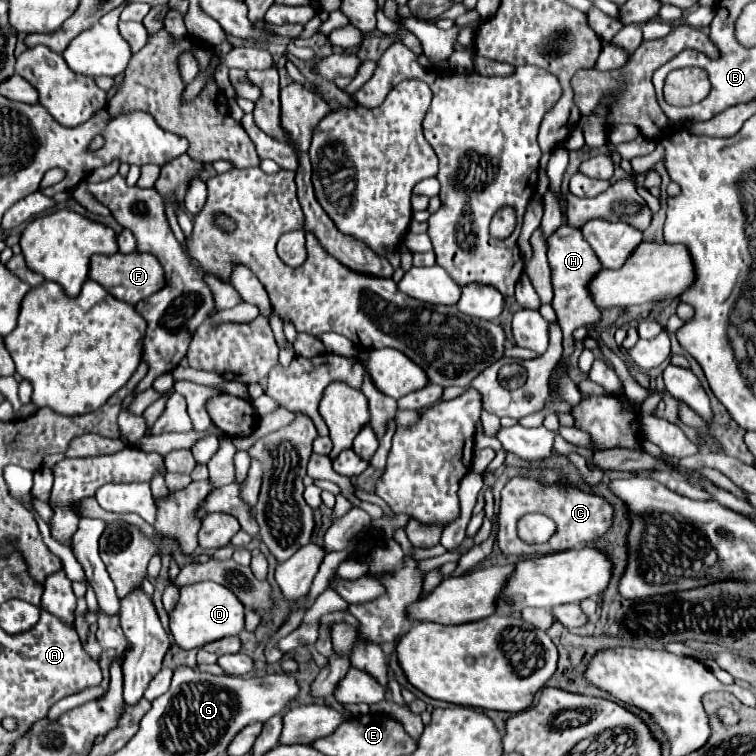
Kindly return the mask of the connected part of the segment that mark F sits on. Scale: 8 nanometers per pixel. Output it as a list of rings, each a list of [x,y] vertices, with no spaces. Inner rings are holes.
[[[116,253],[116,255],[92,255],[90,259],[90,279],[100,283],[110,295],[130,305],[158,293],[164,287],[164,271],[160,261],[152,253]]]

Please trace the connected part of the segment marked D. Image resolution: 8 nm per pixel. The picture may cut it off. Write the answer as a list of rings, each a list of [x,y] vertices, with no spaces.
[[[202,581],[180,589],[180,599],[170,613],[170,629],[174,635],[174,641],[182,649],[194,649],[202,647],[210,641],[238,635],[244,629],[244,607],[240,599],[228,589],[214,581]]]

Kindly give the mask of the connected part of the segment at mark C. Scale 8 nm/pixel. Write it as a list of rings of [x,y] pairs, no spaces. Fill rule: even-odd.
[[[516,475],[512,477],[501,491],[500,511],[498,515],[498,547],[504,555],[530,555],[530,553],[556,553],[562,549],[576,549],[586,543],[600,539],[610,527],[614,519],[614,507],[604,499],[592,493],[586,493],[574,485],[556,485],[542,483],[536,477]],[[524,513],[542,513],[556,521],[558,529],[552,539],[544,545],[526,545],[516,535],[516,521]]]

